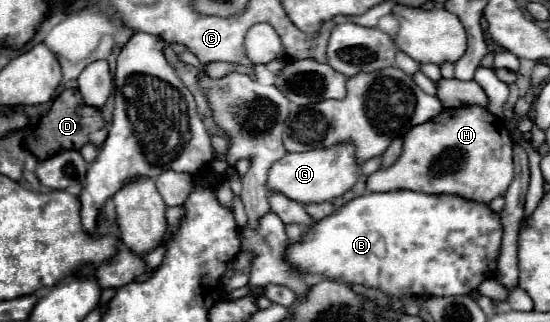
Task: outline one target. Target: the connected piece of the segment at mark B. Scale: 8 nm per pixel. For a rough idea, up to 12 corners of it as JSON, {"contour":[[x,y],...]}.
{"contour":[[370,193],[288,263],[392,297],[458,297],[494,277],[488,203]]}

